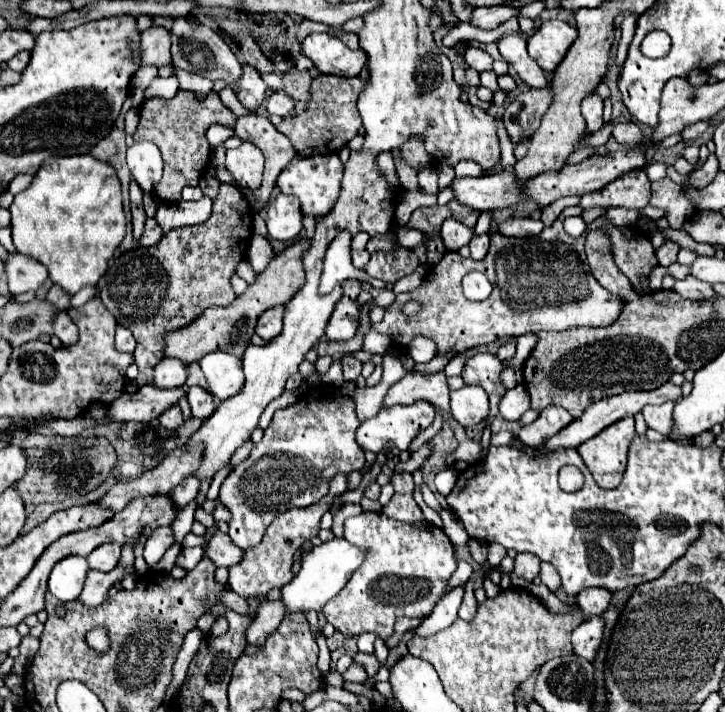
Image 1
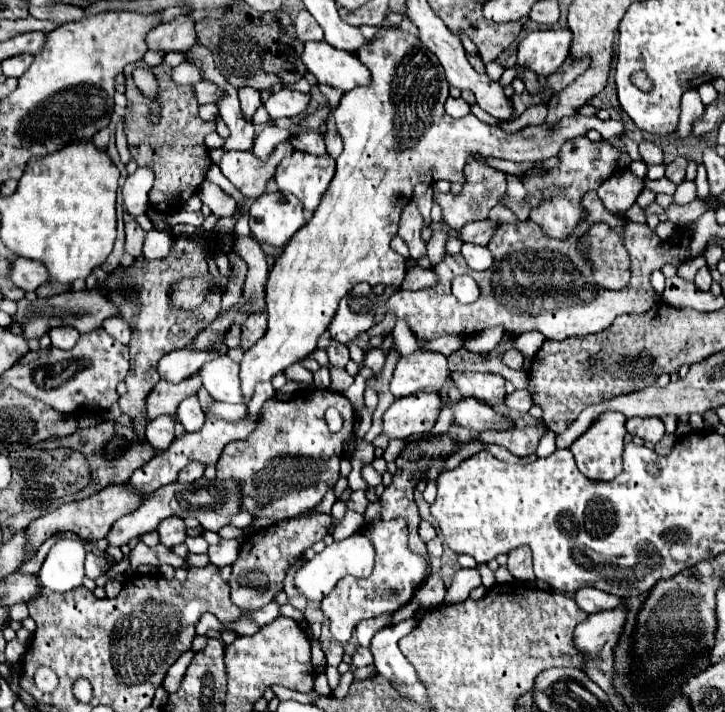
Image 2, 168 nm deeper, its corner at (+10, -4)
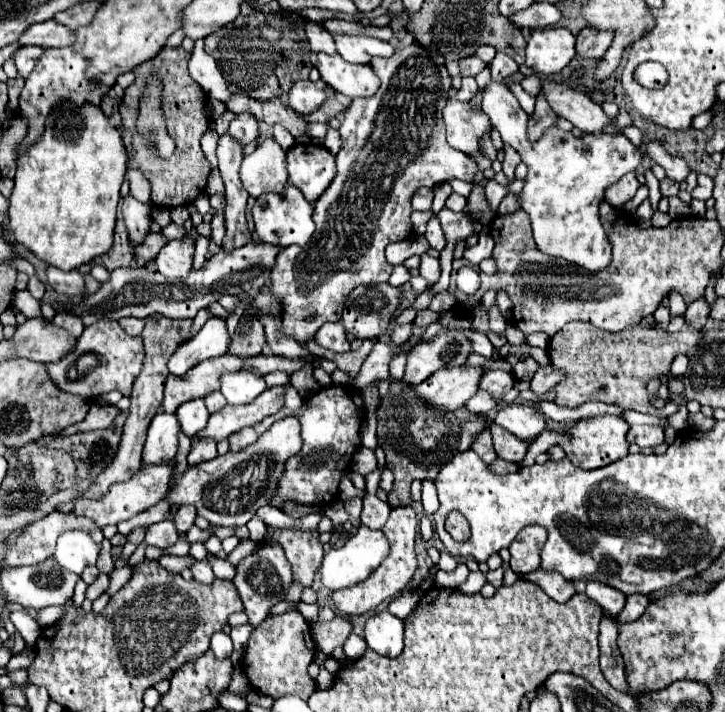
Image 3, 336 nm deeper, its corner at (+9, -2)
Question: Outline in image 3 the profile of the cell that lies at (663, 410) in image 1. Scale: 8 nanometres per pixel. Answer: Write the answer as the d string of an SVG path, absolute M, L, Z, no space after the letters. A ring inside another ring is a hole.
M636 425L628 431L628 441L644 447L654 447L664 441L664 429L656 425Z

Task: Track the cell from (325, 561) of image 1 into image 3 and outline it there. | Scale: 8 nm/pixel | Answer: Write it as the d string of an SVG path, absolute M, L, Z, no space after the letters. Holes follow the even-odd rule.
M360 525L358 531L342 547L332 549L330 553L324 555L324 561L320 565L320 583L322 583L322 587L326 587L330 591L338 591L338 589L358 585L358 581L362 583L386 559L388 551L390 551L390 545L388 545L382 531L372 531L366 525Z

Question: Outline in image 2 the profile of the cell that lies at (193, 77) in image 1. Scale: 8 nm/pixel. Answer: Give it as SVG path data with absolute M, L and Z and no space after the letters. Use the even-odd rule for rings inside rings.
M201 81L199 85L195 85L195 97L197 97L199 105L215 103L217 99L221 99L221 87L217 87L209 81Z

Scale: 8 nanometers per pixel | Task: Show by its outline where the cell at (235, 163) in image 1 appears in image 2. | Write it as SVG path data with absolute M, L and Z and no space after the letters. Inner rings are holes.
M289 141L279 143L273 153L261 161L259 157L255 157L253 153L241 153L241 151L231 151L225 153L219 161L219 167L223 171L223 175L249 199L257 199L265 193L265 185L267 181L273 179L277 163L281 163L283 157L287 157L287 149L289 153L293 151Z

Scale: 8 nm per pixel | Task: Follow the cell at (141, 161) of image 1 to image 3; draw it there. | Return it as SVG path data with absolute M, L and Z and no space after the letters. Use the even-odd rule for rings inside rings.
M126 195L122 203L122 215L128 227L130 243L140 243L142 237L146 237L146 233L150 231L150 207L140 203L132 195Z

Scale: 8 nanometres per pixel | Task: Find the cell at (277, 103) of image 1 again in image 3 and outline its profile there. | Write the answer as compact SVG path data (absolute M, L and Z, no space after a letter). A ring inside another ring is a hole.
M298 81L288 91L288 105L300 115L308 115L326 101L324 87L326 87L324 81L316 81L316 83Z

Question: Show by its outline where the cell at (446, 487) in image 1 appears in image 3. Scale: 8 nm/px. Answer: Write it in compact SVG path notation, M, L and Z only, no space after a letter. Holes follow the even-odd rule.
M422 481L422 505L424 505L426 513L434 513L434 509L438 509L436 487L432 481Z

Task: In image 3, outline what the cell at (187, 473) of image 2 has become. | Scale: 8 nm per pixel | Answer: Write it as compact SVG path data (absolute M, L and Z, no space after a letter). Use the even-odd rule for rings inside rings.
M192 441L192 449L188 453L188 465L198 465L202 461L214 459L216 453L216 443L214 441Z

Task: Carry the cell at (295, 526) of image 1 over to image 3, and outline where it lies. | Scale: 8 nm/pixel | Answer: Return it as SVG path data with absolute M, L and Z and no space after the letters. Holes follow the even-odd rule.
M260 541L258 545L260 547L252 555L248 555L246 559L240 561L240 565L236 567L236 577L234 577L234 585L244 603L244 613L248 615L248 623L254 627L258 627L266 619L266 615L274 603L284 599L284 595L292 583L292 569L284 557L282 547L276 543L270 543L270 541Z

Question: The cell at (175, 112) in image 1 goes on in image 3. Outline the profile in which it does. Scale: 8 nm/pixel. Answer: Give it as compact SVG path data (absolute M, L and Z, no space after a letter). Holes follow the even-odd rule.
M182 47L174 49L162 49L154 59L138 65L132 69L136 75L134 83L126 89L126 95L120 103L120 115L122 115L122 127L132 133L132 143L130 143L130 167L142 171L142 175L150 181L152 185L152 205L158 209L174 209L180 205L190 205L200 193L204 193L206 179L210 175L210 163L206 161L202 149L200 149L200 137L206 133L210 127L210 121L206 117L206 93L198 83L190 79L188 73L188 59L190 53L186 53ZM148 73L156 73L158 79L164 85L162 93L162 107L168 123L168 133L176 143L176 151L170 159L160 159L152 153L152 149L142 143L140 135L136 133L134 125L134 109L138 109L138 101L142 97L144 89L144 79Z

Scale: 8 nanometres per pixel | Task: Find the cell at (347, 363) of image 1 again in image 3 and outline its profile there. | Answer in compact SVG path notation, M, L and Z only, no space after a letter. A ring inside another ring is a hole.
M330 323L330 325L322 325L322 329L318 329L318 337L314 337L314 341L320 347L332 349L336 353L348 353L350 351L350 343L346 339L346 333L342 329L342 323Z

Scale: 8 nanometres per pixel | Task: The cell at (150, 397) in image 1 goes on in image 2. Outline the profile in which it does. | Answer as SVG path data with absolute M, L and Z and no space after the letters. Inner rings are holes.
M191 375L189 379L171 385L167 381L159 381L157 387L149 393L147 397L147 415L149 419L155 419L159 415L175 415L177 405L191 397L197 395L197 391L201 389L201 375Z

